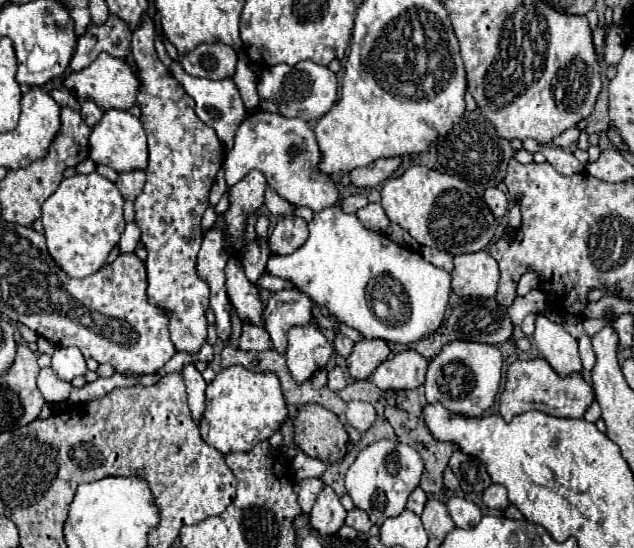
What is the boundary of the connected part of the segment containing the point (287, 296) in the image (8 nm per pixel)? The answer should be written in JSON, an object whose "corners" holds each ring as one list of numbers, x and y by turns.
{"corners":[[283,289,271,295,265,307,265,329,277,353,287,351,287,331,291,325,307,325,311,321,313,301,299,289]]}

